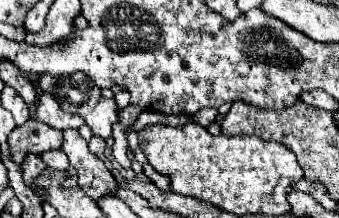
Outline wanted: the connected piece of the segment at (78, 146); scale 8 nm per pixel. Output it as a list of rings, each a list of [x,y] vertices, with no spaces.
[[[67,129],[63,133],[65,141],[61,151],[67,153],[69,163],[77,169],[79,185],[83,187],[83,191],[87,189],[87,195],[91,195],[91,199],[95,201],[103,197],[115,197],[115,189],[119,187],[119,183],[105,167],[105,163],[89,151],[87,141],[79,135],[77,129]]]

